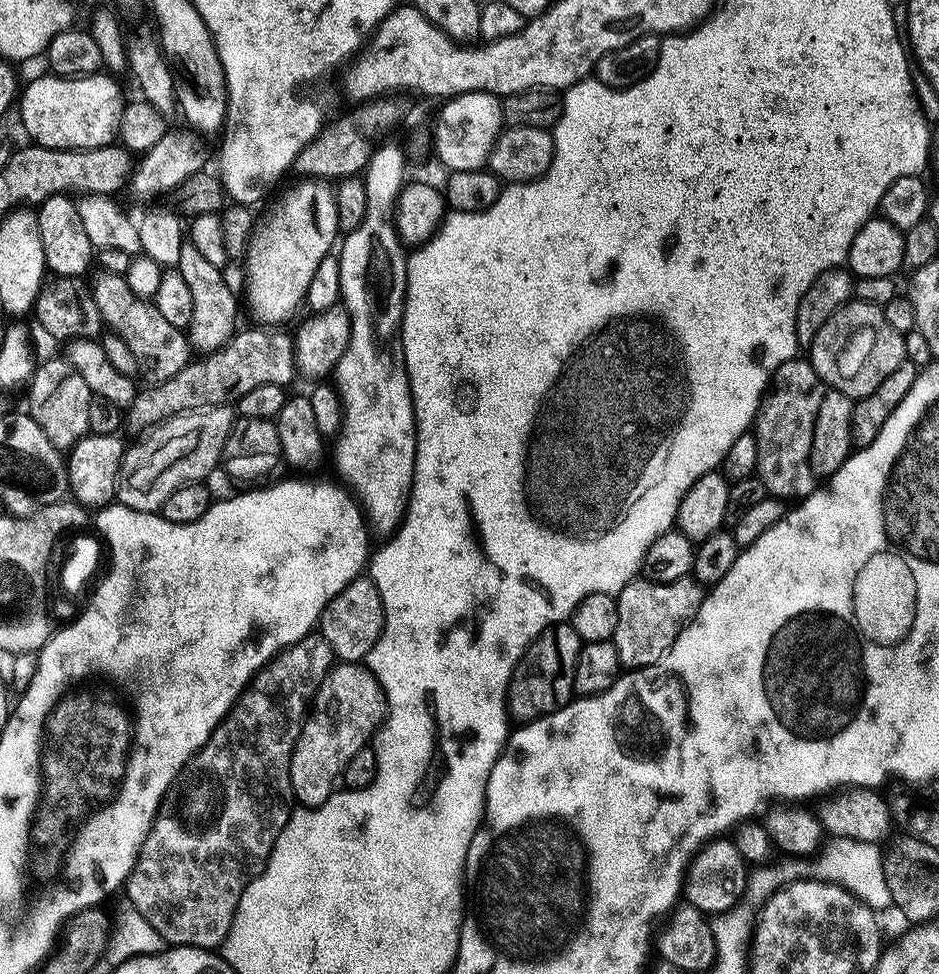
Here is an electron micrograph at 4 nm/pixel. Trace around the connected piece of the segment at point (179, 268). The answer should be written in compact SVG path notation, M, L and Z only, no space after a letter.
M190 242L182 246L182 254L178 254L178 262L174 265L175 271L186 282L190 290L190 299L194 301L194 314L188 324L186 335L193 349L201 348L201 353L215 352L216 349L228 343L234 335L236 326L236 296L232 293L230 285L224 281L224 272L215 268L207 261Z

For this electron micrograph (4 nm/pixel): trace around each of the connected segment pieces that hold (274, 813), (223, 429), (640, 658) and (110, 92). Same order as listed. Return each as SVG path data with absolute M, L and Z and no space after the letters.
M309 634L304 636L296 644L285 648L280 655L265 665L256 674L250 687L244 695L232 707L232 711L224 717L224 721L214 730L214 734L209 742L212 748L206 744L198 753L198 764L200 760L200 785L196 788L196 793L188 800L188 805L184 808L184 817L181 820L167 820L164 814L157 815L156 823L152 825L152 832L144 843L144 848L140 852L140 859L136 861L136 867L132 869L126 881L126 893L128 892L127 903L158 930L158 934L163 938L165 945L183 946L185 948L207 948L216 950L221 947L234 922L234 914L238 910L238 902L246 890L246 886L254 878L262 874L262 870L268 865L270 854L274 850L274 842L278 834L286 826L286 822L292 816L294 811L294 797L292 794L292 783L290 782L290 758L294 746L300 737L300 730L304 726L304 721L310 711L310 705L316 695L316 689L320 687L320 681L327 676L330 671L330 657L332 656L332 647L330 642L326 642L324 637L319 634Z
M231 407L205 408L199 412L181 412L161 424L155 424L139 437L137 444L127 445L124 461L120 463L120 479L116 485L116 500L130 506L130 510L159 513L160 507L178 490L187 484L203 481L221 463L224 443L232 433L234 412Z
M637 578L631 580L622 591L616 596L616 605L618 606L618 626L612 635L612 645L618 650L618 658L625 669L635 670L645 668L654 662L658 662L674 646L678 634L684 627L692 621L700 604L706 595L705 585L701 584L695 578L685 578L657 584L651 578Z
M43 74L23 85L18 96L20 120L33 145L60 148L64 152L87 152L93 148L109 147L117 139L120 115L125 101L120 100L120 88L108 74L90 76L54 76Z

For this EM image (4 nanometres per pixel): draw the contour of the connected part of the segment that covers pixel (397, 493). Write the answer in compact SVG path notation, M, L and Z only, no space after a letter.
M392 260L370 264L364 274L370 326L352 323L348 349L338 365L338 373L344 379L348 425L342 428L344 441L336 448L336 460L352 479L351 487L371 525L387 534L395 533L404 517L416 465L416 415L412 413L412 387L398 339L407 285L408 262Z

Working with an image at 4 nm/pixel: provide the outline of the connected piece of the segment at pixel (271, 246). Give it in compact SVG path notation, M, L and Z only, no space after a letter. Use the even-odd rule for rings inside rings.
M288 204L288 212L275 213L276 221L268 228L264 241L260 245L249 247L246 257L248 264L248 294L252 302L252 310L264 326L280 326L284 319L295 310L307 297L310 278L314 278L314 270L318 270L318 262L322 262L320 252L329 255L338 236L332 233L332 224L338 227L338 214L332 216L332 208L308 208L308 216L292 216L292 204ZM316 224L324 228L324 240L316 236Z

